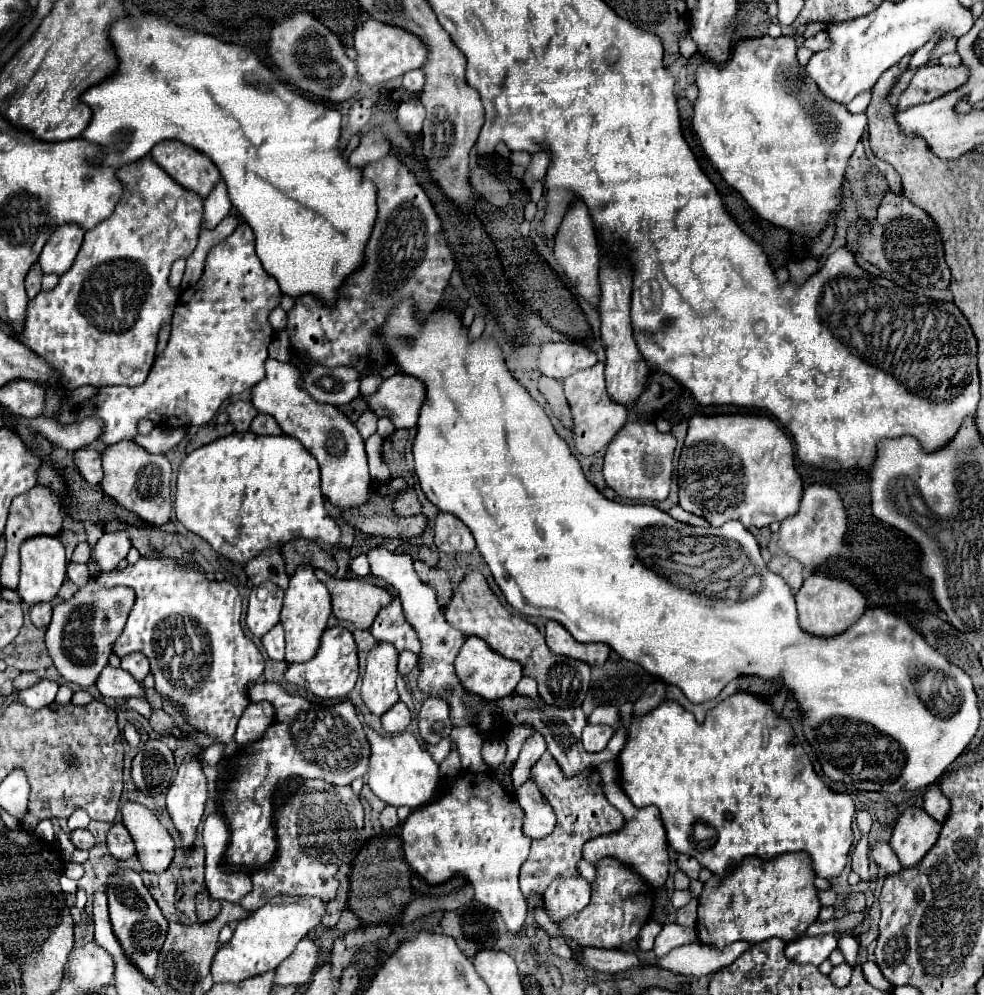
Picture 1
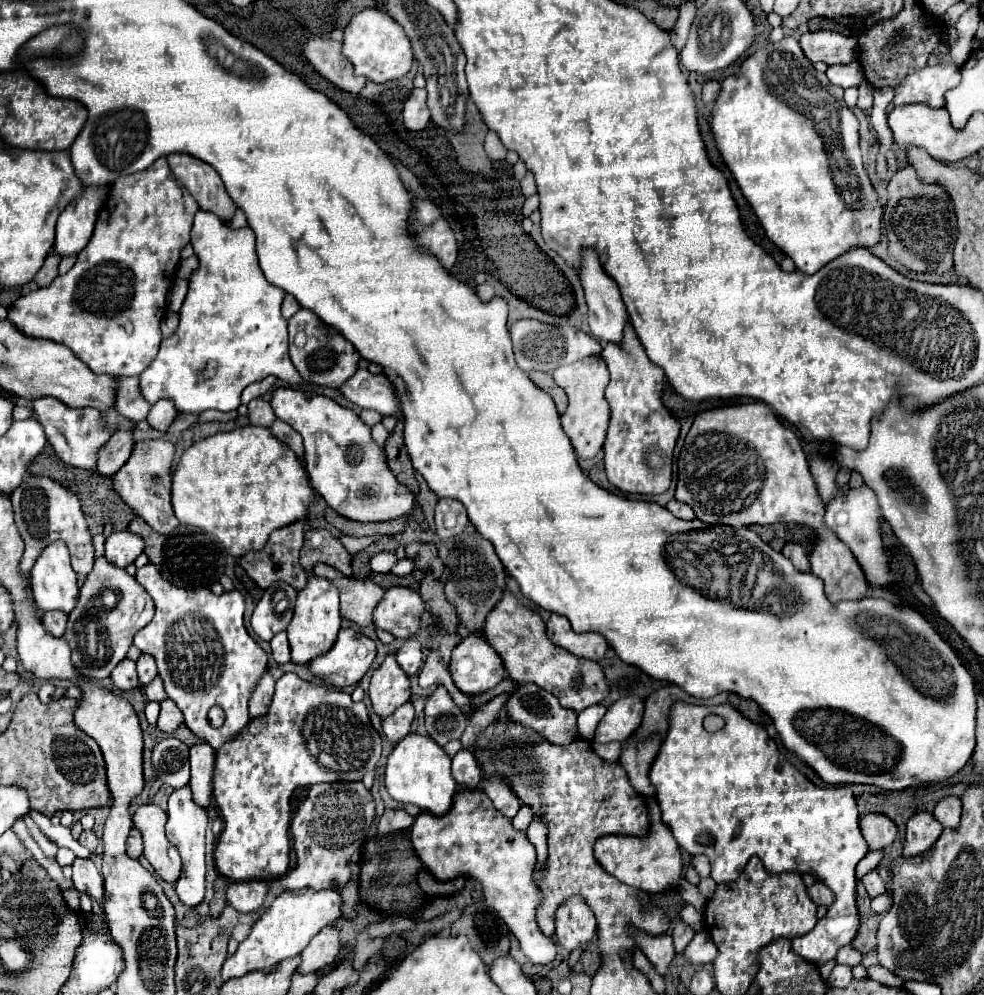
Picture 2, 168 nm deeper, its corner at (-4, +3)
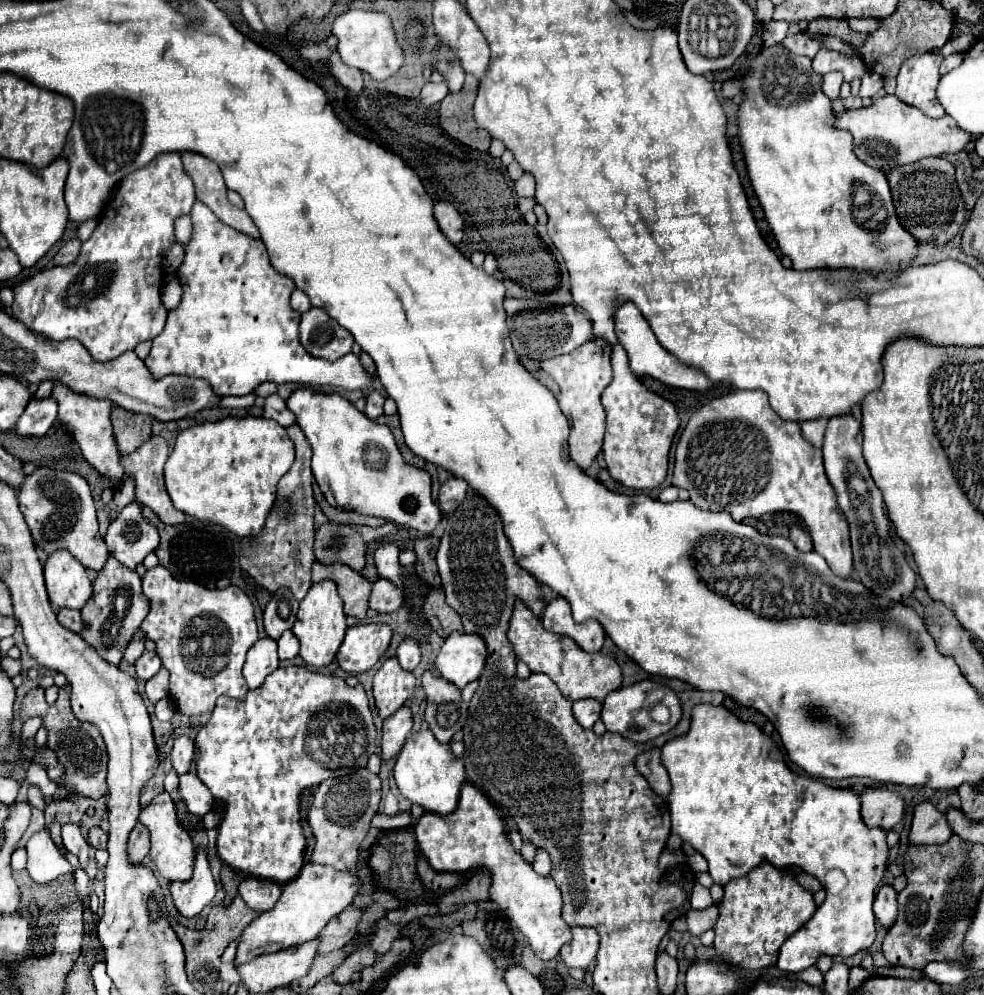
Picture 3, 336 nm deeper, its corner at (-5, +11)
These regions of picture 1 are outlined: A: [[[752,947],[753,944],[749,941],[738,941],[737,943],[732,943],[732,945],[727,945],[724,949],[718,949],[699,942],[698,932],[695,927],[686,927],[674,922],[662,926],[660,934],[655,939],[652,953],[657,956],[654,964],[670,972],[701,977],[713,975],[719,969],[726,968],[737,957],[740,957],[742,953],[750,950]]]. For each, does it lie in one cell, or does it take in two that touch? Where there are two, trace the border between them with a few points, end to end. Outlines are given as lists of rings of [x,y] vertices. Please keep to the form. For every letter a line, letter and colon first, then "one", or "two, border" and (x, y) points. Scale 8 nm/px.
A: two, border (698, 942), (691, 941), (657, 958)

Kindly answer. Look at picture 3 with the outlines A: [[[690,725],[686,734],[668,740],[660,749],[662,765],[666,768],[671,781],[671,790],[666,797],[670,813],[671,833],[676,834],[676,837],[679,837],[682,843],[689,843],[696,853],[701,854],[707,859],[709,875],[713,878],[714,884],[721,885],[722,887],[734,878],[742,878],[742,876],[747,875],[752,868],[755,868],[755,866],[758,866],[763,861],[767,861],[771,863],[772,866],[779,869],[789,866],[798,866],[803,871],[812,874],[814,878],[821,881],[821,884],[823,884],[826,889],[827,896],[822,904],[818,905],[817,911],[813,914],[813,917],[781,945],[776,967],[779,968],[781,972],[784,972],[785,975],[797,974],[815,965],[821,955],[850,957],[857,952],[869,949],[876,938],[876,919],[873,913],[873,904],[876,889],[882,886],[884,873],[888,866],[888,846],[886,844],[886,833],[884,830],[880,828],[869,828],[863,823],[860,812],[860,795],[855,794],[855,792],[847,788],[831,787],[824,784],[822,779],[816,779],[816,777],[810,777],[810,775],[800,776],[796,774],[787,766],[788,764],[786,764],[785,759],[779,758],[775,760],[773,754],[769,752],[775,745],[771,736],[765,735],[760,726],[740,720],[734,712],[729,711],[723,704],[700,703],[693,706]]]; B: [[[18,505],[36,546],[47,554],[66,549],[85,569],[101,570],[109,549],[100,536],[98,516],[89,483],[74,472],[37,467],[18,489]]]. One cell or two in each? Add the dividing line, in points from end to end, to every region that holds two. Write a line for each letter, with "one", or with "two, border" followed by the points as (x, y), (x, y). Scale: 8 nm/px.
A: one
B: one

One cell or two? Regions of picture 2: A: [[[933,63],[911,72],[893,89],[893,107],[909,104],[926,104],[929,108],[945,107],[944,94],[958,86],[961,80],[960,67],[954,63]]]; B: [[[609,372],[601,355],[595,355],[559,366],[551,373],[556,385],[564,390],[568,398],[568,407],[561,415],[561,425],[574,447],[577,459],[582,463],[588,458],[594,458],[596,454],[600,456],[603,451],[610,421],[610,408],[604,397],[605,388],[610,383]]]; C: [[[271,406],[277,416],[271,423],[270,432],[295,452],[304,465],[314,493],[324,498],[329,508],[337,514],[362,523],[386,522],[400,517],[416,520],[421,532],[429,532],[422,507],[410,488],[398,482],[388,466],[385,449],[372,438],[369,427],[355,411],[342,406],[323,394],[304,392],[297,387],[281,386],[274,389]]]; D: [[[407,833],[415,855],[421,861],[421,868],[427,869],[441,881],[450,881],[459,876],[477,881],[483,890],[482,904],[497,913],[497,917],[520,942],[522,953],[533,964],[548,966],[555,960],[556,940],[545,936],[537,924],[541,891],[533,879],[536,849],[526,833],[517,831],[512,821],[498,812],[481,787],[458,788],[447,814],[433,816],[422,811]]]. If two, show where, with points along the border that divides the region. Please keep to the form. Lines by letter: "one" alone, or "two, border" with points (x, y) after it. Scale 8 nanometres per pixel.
A: one
B: one
C: two, border (277, 419), (285, 421), (301, 437), (304, 447), (304, 465)
D: one

